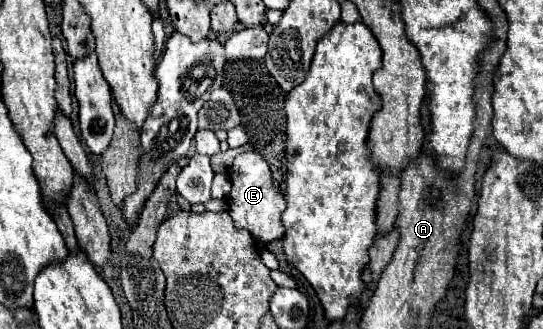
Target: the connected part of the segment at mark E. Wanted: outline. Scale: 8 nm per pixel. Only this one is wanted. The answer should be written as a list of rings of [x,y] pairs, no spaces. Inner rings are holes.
[[[255,150],[239,154],[229,168],[229,180],[233,188],[227,196],[227,204],[235,226],[247,230],[255,240],[261,240],[261,242],[273,242],[283,238],[285,228],[281,224],[281,212],[285,210],[285,196],[273,184],[267,160]]]

